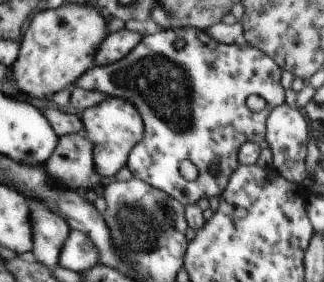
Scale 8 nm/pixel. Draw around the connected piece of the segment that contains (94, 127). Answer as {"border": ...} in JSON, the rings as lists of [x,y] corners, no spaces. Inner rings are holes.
{"border":[[[109,96],[101,104],[85,110],[80,118],[85,123],[83,133],[95,145],[93,154],[98,175],[115,176],[127,165],[132,149],[144,139],[146,127],[139,108],[127,99]]]}

